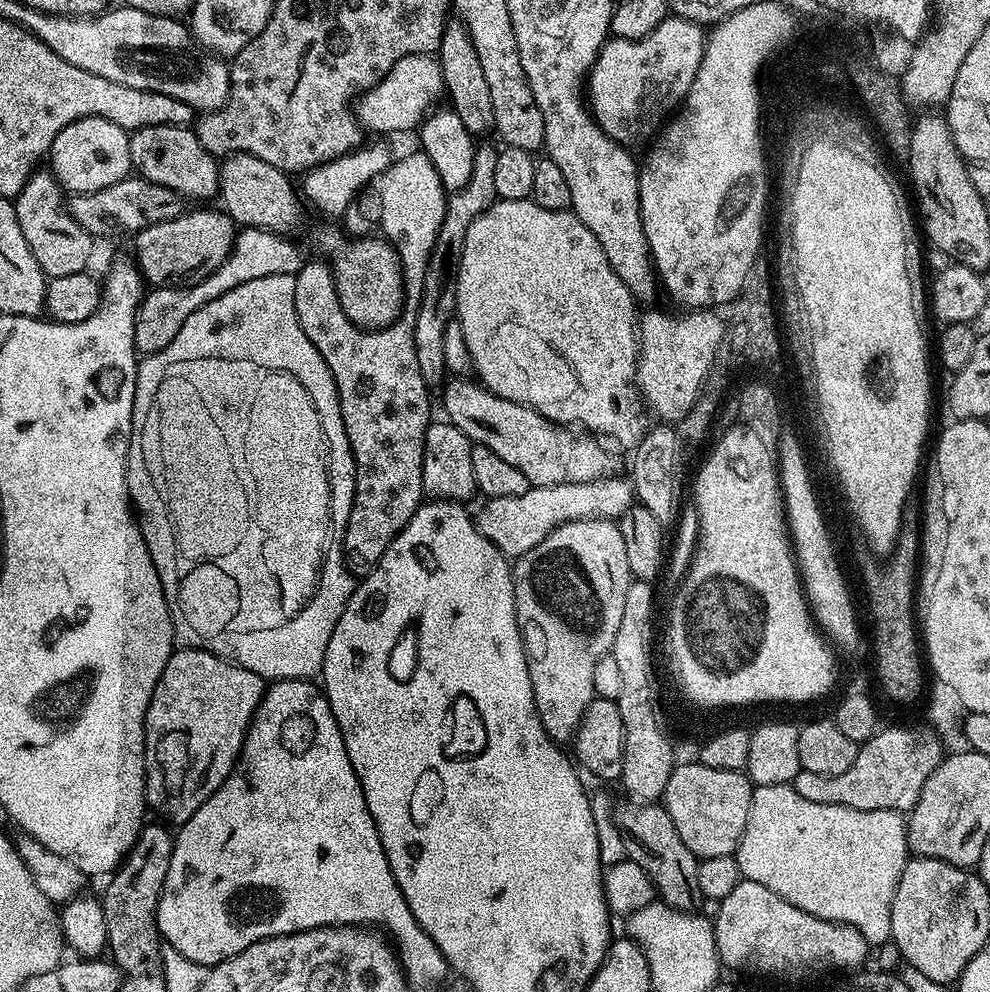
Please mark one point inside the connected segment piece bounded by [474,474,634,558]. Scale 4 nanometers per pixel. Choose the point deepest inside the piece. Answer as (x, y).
(515, 525)

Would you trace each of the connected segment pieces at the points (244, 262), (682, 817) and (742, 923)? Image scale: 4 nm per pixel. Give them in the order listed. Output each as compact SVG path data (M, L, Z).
M241 227L232 241L232 253L224 259L222 266L218 266L218 270L214 270L214 274L197 284L187 284L185 288L153 287L148 290L152 292L143 293L134 322L137 353L151 354L170 346L178 330L182 330L182 322L186 322L194 310L206 306L206 302L214 302L214 298L222 298L222 294L234 290L234 286L254 282L254 278L266 278L270 274L294 274L300 269L301 263L300 248L292 238L261 228Z
M699 762L677 763L670 774L670 782L666 782L662 806L670 814L670 822L674 822L674 830L678 830L678 838L686 842L686 846L697 858L705 860L706 858L730 856L740 845L740 839L746 830L746 818L750 814L753 787L752 781L744 772L710 770L710 766Z
M741 879L738 886L734 886L734 890L730 890L730 894L726 894L726 898L719 901L720 908L714 915L714 927L716 929L716 949L720 955L720 963L725 969L737 968L740 972L761 972L764 976L796 976L799 972L804 972L809 968L812 972L824 972L827 968L852 968L856 970L861 967L860 964L867 958L870 952L870 946L862 938L862 934L857 928L851 928L849 924L835 924L829 920L818 918L814 914L806 914L806 910L798 910L798 906L794 906L790 902L786 902L786 898L782 898L778 894L774 894L774 890L766 890L766 886L758 886L758 882L750 882Z

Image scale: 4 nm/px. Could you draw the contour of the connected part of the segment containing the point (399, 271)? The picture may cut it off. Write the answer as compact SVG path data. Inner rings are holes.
M326 229L320 236L320 248L331 267L344 313L362 330L390 327L404 310L404 269L395 248L383 238L349 238L341 232Z

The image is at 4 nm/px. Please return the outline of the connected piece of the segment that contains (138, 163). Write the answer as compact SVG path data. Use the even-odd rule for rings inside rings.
M167 124L166 126L146 126L145 128L135 129L129 135L128 141L130 142L130 158L132 159L132 166L137 177L143 177L145 180L149 180L151 183L157 183L158 186L168 187L170 190L177 193L177 195L187 198L189 200L204 200L200 202L208 202L208 199L215 197L220 191L220 164L217 157L206 150L206 146L202 146L202 142L196 137L195 131L191 127L181 126L178 124Z

